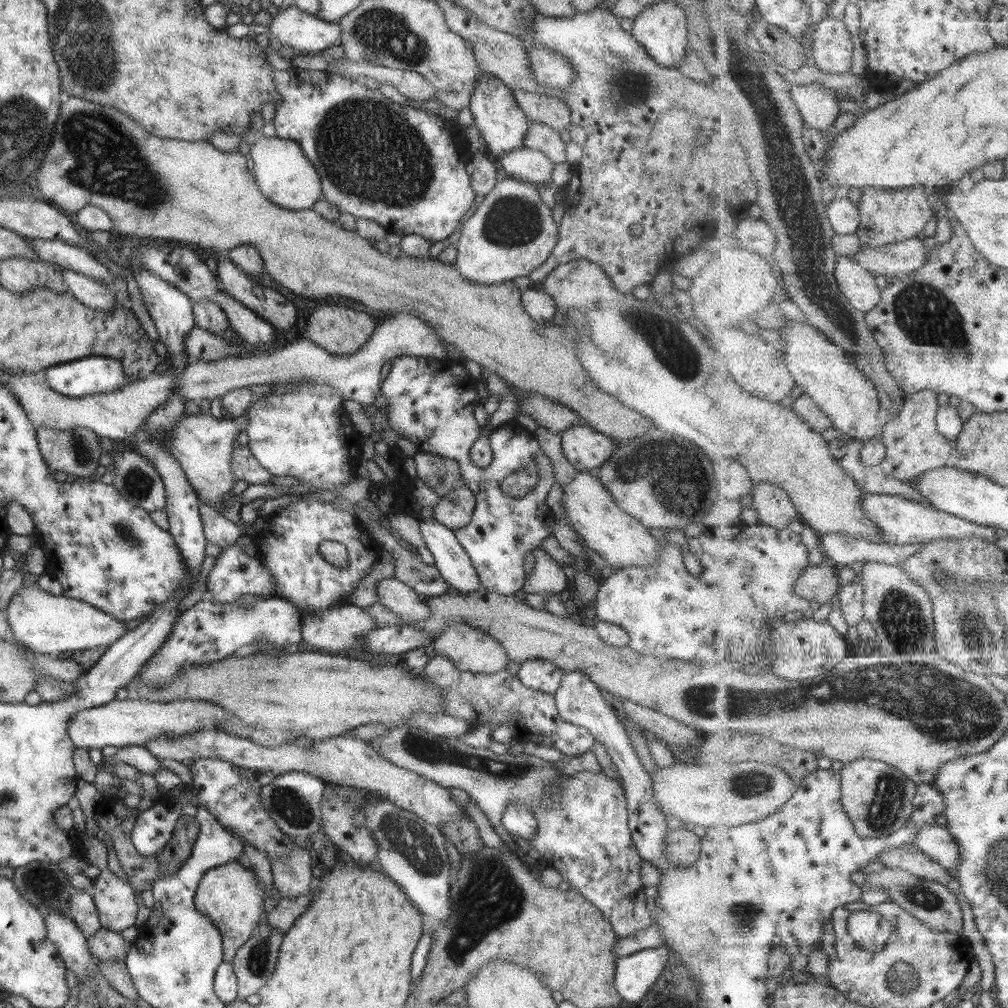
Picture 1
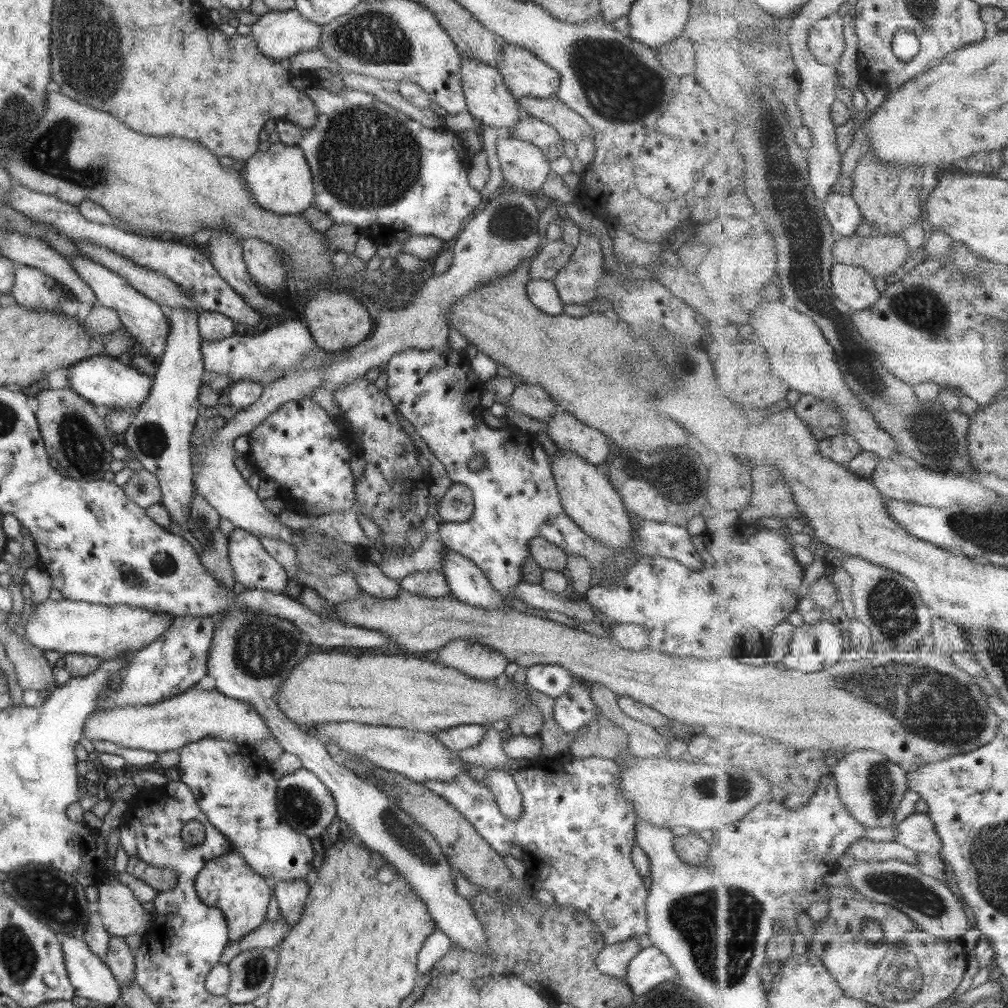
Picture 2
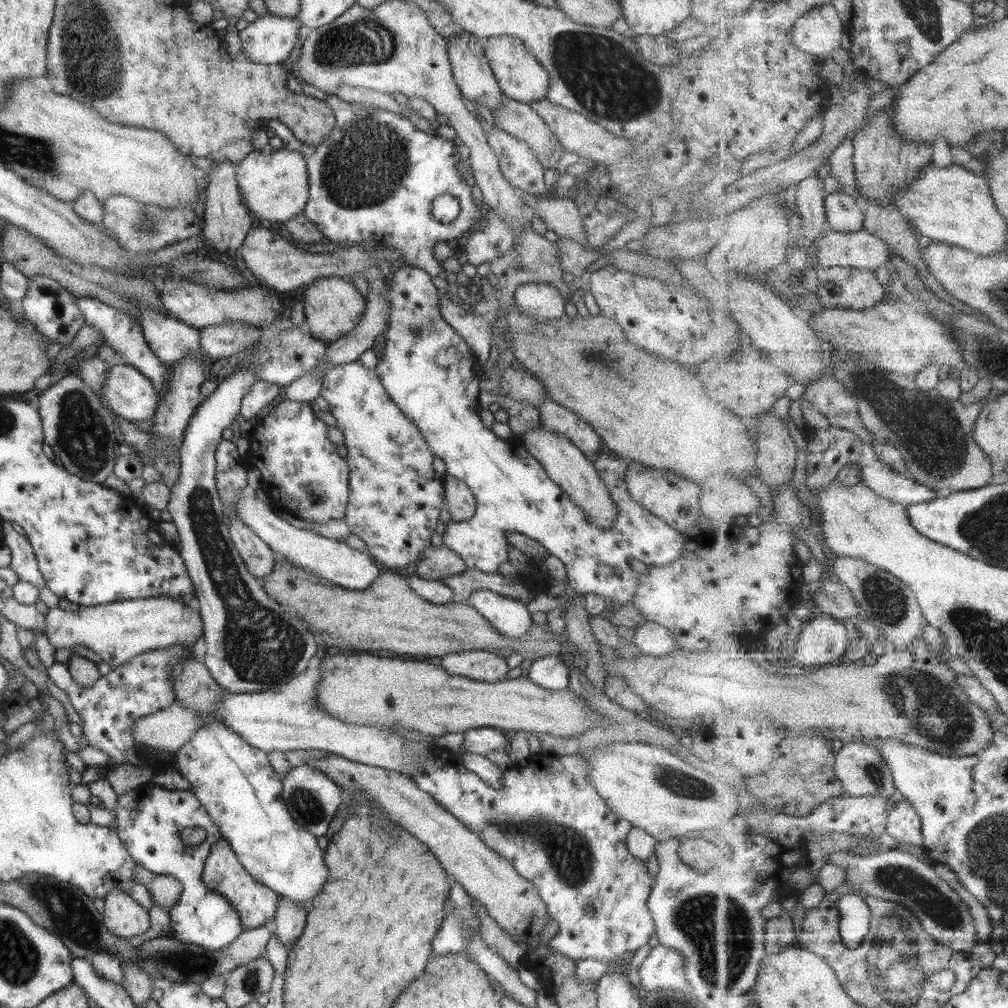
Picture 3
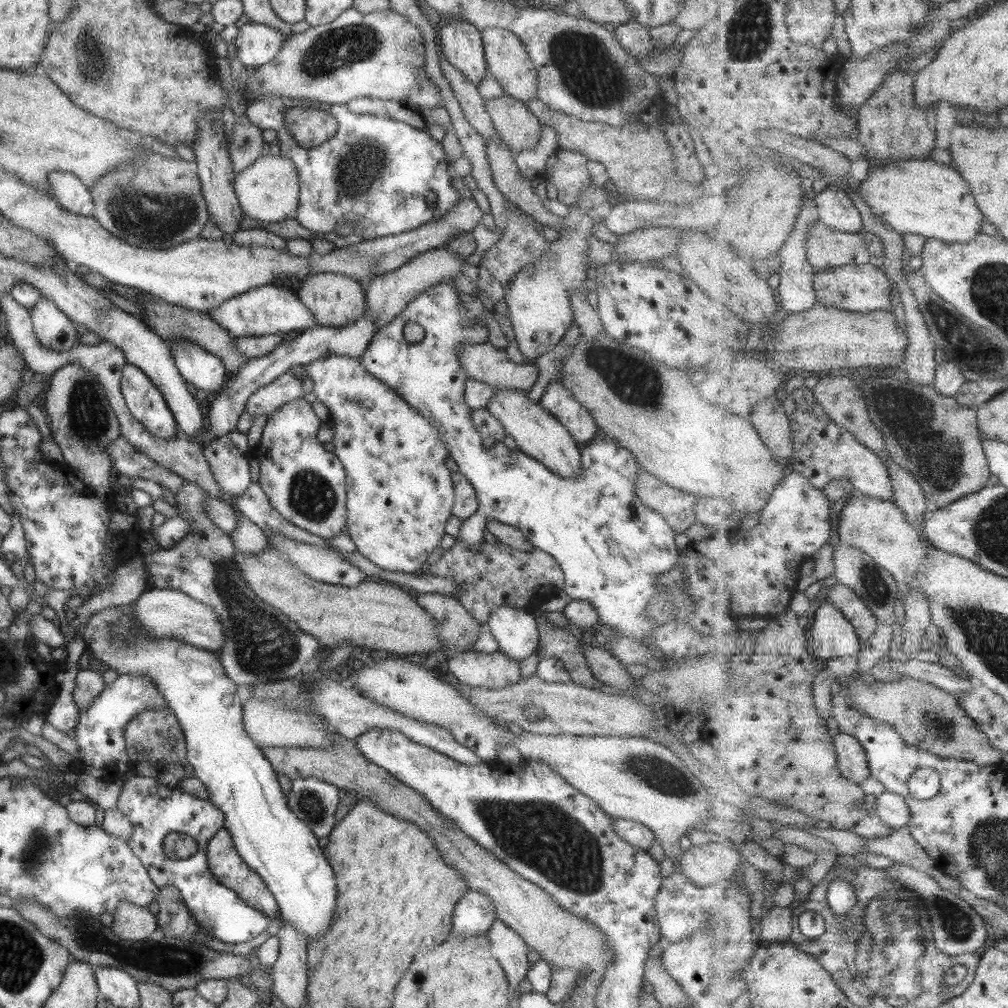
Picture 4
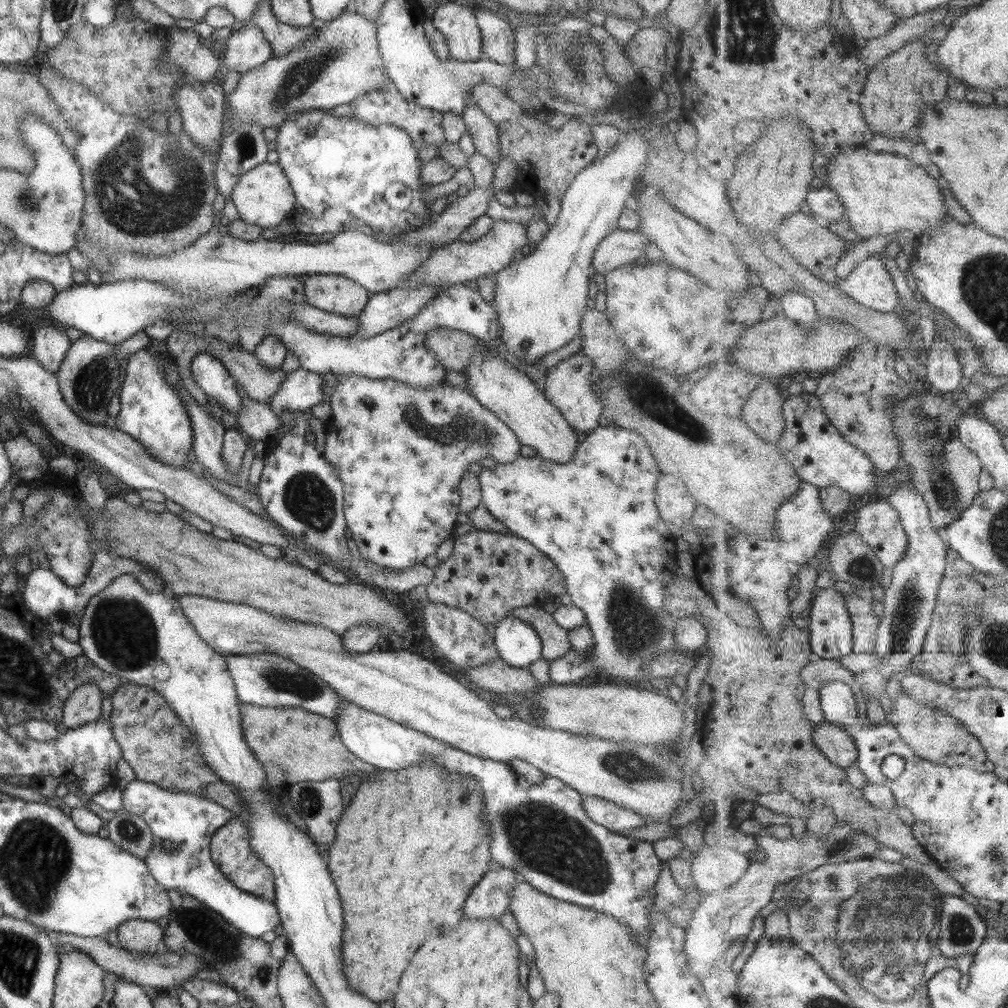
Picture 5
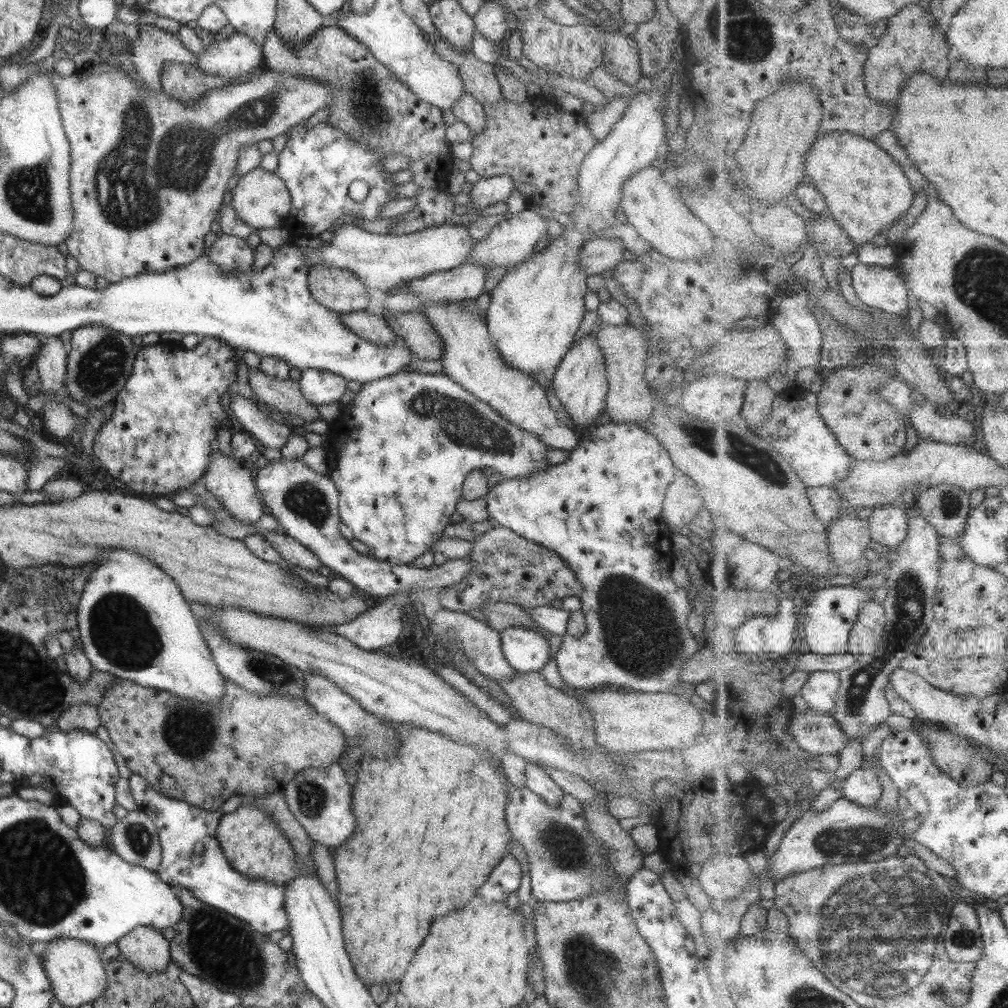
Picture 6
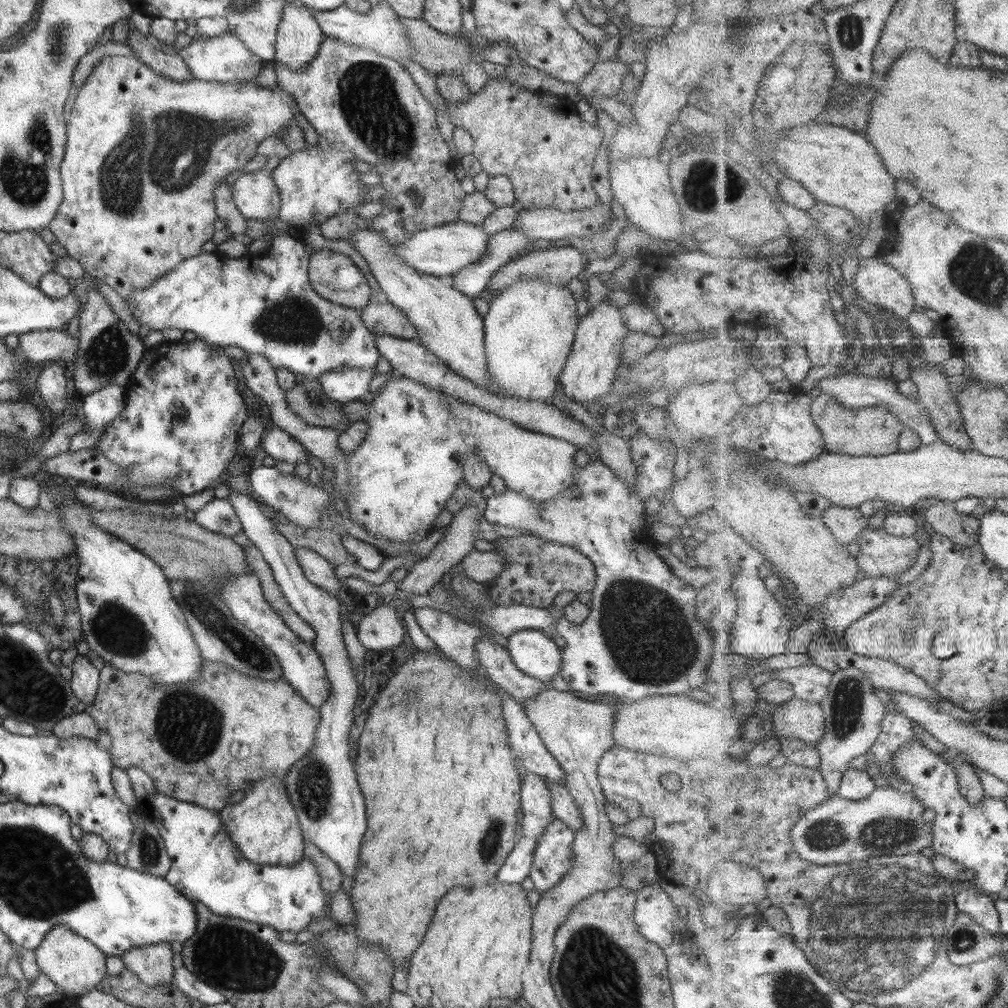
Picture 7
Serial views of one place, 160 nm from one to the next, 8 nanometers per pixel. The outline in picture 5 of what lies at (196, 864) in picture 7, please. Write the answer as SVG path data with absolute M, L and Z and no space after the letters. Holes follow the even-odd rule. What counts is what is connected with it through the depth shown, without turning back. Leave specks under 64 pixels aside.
M137 779L125 785L121 793L121 804L126 812L142 818L147 823L153 845L143 861L159 886L164 886L169 892L185 892L215 910L241 934L251 938L258 938L265 932L276 930L280 918L273 902L259 895L243 892L229 881L211 860L209 844L212 835L233 816L231 811L205 797L166 791L154 783ZM191 856L197 858L195 867L187 866L187 860Z

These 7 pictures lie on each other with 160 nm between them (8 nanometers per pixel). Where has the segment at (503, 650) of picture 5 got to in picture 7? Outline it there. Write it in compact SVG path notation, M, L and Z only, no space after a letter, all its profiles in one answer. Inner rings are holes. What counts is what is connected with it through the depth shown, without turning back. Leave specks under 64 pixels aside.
M520 630L507 639L512 663L527 676L547 683L560 671L561 653L550 634Z

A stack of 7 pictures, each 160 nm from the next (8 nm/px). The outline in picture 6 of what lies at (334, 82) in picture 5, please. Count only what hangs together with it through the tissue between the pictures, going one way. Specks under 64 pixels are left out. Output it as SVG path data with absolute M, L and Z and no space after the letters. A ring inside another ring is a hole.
M85 66L85 74L73 73L68 77L59 77L52 73L52 83L56 88L58 98L58 109L61 115L62 127L69 143L70 165L68 170L70 209L73 212L73 226L69 230L67 240L63 242L67 247L67 252L77 261L78 270L86 270L101 276L108 284L117 283L122 279L137 277L139 274L162 273L167 269L174 269L182 265L187 265L193 260L202 256L204 245L203 238L210 231L211 223L216 220L215 215L222 203L227 180L231 178L235 170L235 165L239 153L249 146L254 146L259 140L271 140L278 134L283 134L291 130L296 124L304 122L309 116L319 108L324 108L330 94L328 88L308 78L299 78L292 74L277 74L269 68L262 66L257 70L258 75L239 83L231 81L226 85L207 89L194 103L184 105L178 100L169 98L163 91L154 93L147 87L136 87L129 76L119 67L97 66L91 68Z

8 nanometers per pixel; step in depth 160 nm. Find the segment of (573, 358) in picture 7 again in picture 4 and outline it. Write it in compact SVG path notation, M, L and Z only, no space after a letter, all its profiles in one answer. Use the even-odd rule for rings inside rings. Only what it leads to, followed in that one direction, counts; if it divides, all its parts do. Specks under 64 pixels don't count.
M557 378L547 384L538 403L567 429L580 447L594 437L597 425L593 417L563 385L559 384Z

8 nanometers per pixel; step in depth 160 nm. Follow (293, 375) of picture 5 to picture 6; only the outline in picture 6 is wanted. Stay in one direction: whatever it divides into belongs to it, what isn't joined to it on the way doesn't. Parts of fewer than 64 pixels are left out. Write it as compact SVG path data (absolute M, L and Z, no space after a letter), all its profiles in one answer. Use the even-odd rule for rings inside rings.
M308 369L300 372L298 385L303 398L317 407L319 404L339 402L339 397L346 390L347 381L335 373Z

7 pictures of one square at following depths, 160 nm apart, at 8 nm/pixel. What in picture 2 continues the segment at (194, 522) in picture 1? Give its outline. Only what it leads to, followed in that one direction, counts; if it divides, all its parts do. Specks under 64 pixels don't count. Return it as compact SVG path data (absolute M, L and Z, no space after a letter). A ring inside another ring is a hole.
M165 307L163 310L168 320L165 349L163 349L163 355L155 360L157 371L153 375L153 384L147 398L144 399L143 404L139 405L131 418L131 422L126 426L123 432L123 442L125 442L130 454L143 466L143 469L157 478L161 495L159 504L166 509L170 520L175 520L177 524L186 526L187 511L189 504L191 504L194 486L190 438L191 431L194 430L194 425L199 419L197 390L202 384L204 365L199 350L201 340L198 335L197 314L193 314L184 308Z

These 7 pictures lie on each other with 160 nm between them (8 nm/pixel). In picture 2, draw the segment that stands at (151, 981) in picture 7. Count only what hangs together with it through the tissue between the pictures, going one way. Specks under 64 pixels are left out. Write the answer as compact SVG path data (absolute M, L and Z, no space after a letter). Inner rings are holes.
M113 875L102 877L96 884L98 915L108 934L121 938L131 934L143 935L151 925L152 915L141 907L131 890Z

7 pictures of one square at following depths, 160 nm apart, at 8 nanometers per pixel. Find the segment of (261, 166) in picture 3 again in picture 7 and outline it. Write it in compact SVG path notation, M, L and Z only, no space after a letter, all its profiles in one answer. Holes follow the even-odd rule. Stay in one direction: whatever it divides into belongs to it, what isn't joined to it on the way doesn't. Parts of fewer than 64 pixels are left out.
M263 170L242 173L230 186L233 202L243 219L277 221L279 193Z

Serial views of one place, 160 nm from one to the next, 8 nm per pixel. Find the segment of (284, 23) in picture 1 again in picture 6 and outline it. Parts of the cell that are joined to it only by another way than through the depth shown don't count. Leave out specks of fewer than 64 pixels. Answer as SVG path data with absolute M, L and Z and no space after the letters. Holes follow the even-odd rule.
M233 32L221 41L204 47L201 54L194 54L196 67L215 78L237 80L239 76L256 72L263 66L262 47L248 36Z

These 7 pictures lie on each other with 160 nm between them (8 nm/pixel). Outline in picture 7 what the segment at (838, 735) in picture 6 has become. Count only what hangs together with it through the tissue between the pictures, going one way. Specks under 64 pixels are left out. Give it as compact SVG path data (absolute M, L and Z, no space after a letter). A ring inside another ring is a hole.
M796 697L778 706L772 722L776 736L803 740L814 747L827 734L827 720L820 704Z

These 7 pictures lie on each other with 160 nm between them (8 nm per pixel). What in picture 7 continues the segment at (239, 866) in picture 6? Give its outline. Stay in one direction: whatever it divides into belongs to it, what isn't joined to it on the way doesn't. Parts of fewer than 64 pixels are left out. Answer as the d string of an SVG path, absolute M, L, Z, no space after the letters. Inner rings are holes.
M259 778L253 781L243 790L241 801L229 802L218 813L229 840L237 845L239 852L249 862L291 866L303 858L305 841L283 779Z

